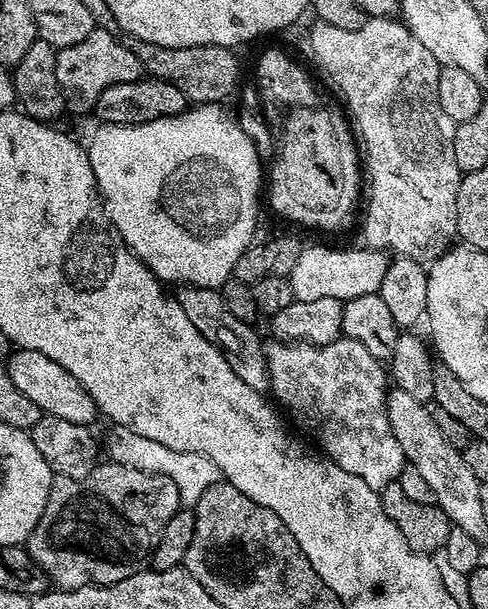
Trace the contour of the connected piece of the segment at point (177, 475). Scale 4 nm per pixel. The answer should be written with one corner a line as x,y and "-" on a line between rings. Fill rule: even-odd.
114,425
111,430
106,437
106,445
104,441
105,456
107,453
110,456
107,458
115,465
132,467
145,473
155,473
172,479
172,483
176,483
176,491
180,495
183,506
197,505
200,495
204,495
204,491
208,491
208,487
223,480
220,467
216,467
216,463
212,463
212,459
208,459
208,455
200,455
196,451
172,451
172,447
164,447
164,443
156,443
156,439
136,435
136,431
123,425

